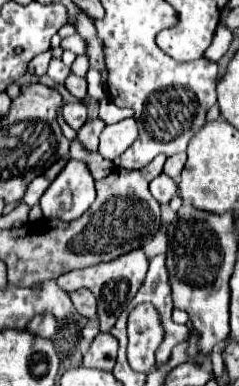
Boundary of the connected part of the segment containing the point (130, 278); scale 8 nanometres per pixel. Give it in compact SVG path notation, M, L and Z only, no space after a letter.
M139 247L139 249L133 249L125 255L115 257L109 263L97 263L97 265L79 269L79 271L69 271L69 273L65 273L57 279L57 285L67 293L71 293L75 289L81 289L81 287L89 289L97 299L97 313L99 313L101 331L109 331L115 325L119 313L123 313L123 309L129 305L131 297L135 297L135 293L143 285L147 267L149 267L149 259L147 259L145 251Z

